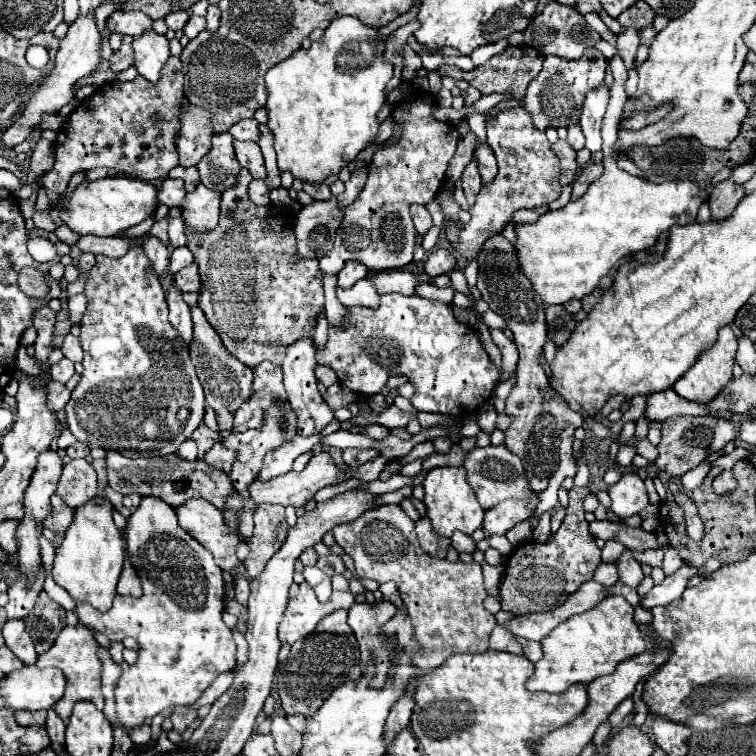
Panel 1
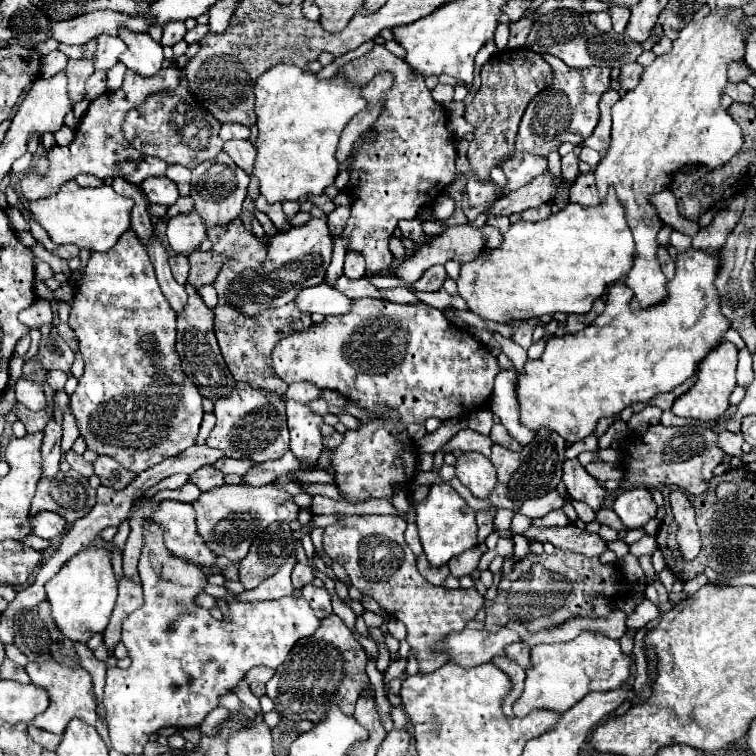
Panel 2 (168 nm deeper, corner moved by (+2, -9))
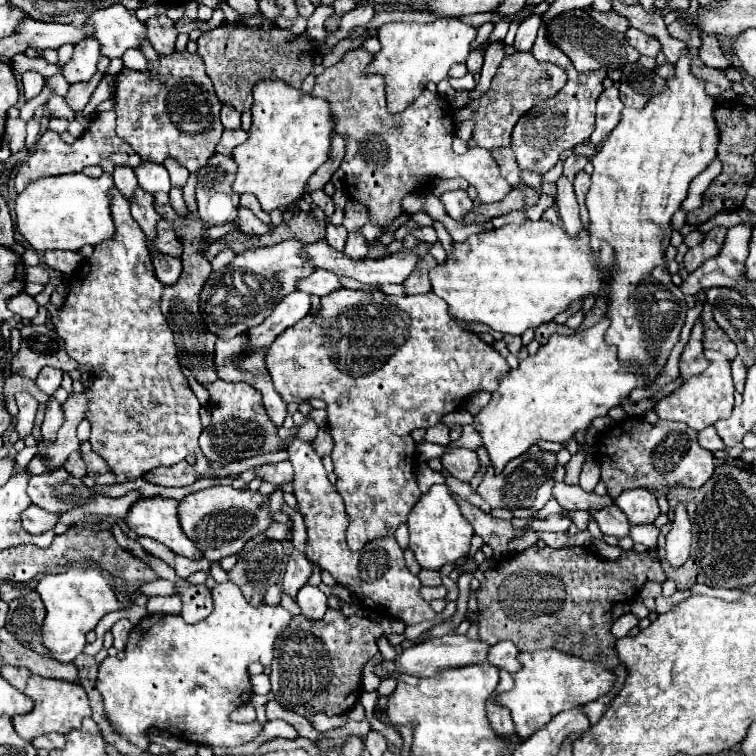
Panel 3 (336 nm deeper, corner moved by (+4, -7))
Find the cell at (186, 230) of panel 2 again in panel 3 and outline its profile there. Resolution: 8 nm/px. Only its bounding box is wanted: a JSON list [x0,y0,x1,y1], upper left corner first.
[152,220,182,258]

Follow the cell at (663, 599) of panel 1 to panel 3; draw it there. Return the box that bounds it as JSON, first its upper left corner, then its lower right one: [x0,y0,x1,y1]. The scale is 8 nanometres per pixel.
[612,614,638,638]

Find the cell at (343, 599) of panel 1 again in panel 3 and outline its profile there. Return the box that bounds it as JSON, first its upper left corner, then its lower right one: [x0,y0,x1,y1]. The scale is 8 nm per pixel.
[98,582,292,750]

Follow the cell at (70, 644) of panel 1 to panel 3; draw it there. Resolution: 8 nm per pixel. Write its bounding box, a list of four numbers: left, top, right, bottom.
[12,676,92,742]

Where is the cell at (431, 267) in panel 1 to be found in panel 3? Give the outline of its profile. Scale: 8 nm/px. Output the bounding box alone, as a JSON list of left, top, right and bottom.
[402,254,436,294]

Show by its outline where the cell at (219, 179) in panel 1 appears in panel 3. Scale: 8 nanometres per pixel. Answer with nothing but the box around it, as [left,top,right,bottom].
[198,154,238,226]

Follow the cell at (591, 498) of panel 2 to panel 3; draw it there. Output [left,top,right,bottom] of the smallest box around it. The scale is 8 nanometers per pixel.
[592,506,630,540]

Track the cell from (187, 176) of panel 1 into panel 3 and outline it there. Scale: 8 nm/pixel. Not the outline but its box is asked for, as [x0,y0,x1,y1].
[164,158,190,186]

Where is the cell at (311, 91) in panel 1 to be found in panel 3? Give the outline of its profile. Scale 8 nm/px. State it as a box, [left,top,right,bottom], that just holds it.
[232,80,332,212]

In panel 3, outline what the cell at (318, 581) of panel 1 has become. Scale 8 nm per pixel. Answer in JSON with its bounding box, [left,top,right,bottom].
[296,586,328,620]

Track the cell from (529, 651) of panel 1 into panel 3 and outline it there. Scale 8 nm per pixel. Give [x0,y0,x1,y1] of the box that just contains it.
[488,640,520,672]

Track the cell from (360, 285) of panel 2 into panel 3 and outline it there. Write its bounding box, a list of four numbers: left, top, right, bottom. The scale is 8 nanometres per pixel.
[296,268,340,296]

